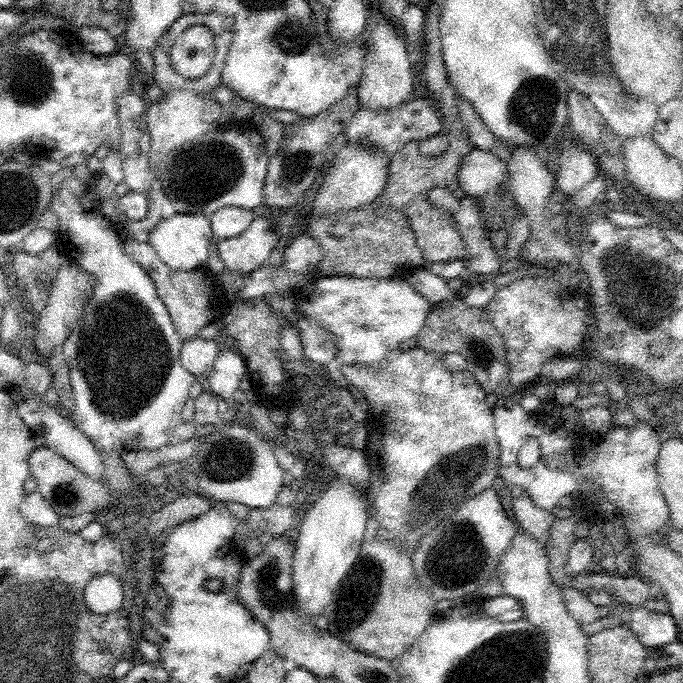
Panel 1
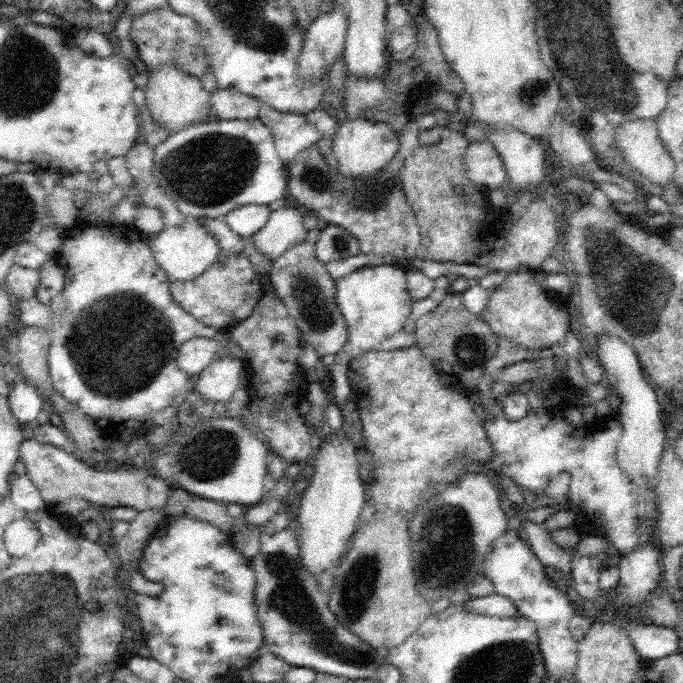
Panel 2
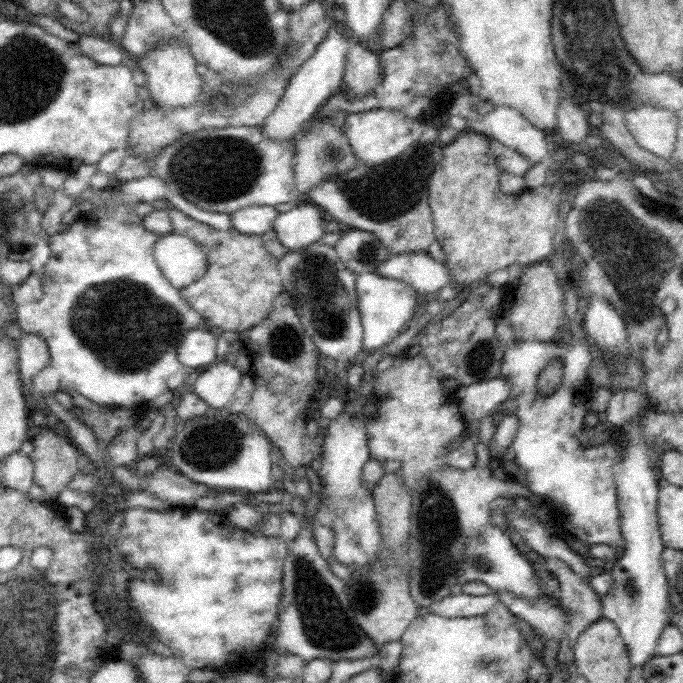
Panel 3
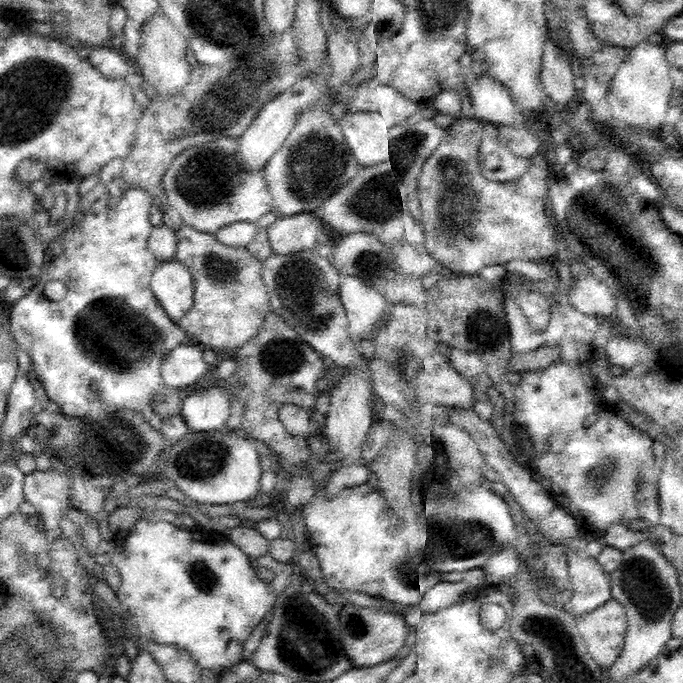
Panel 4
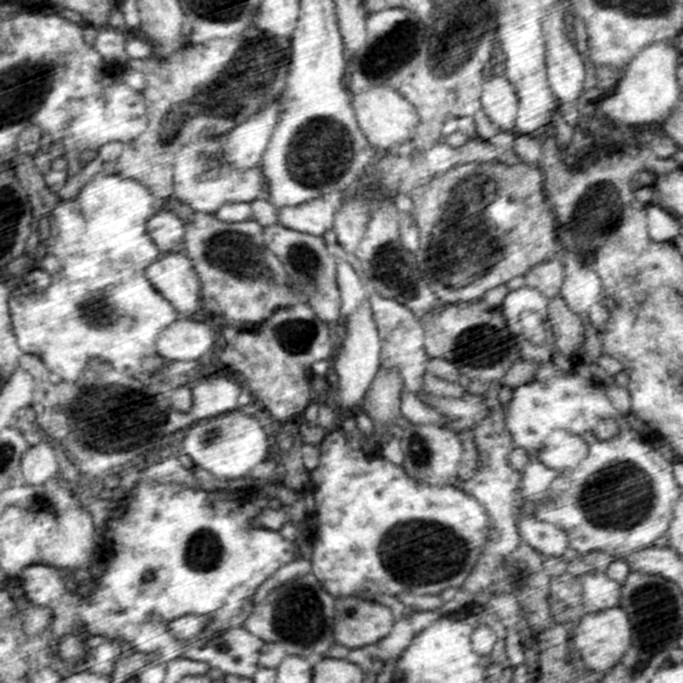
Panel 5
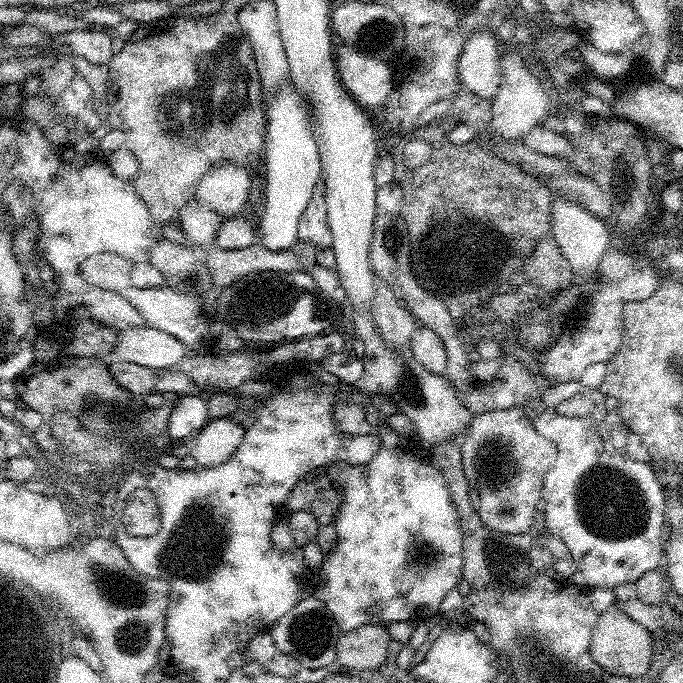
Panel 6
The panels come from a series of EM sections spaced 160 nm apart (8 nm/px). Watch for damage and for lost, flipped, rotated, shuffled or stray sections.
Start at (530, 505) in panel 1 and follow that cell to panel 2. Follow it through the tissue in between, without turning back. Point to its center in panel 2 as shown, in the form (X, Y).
(545, 549)

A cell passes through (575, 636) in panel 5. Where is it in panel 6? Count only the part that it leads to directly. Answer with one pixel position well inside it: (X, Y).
(619, 644)

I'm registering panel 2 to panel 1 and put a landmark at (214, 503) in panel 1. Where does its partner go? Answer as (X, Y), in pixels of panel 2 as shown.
(204, 502)

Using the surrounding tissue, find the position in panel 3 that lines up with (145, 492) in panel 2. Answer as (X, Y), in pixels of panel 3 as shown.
(151, 485)

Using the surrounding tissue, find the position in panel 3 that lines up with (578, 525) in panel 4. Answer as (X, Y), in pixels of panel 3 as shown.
(574, 546)

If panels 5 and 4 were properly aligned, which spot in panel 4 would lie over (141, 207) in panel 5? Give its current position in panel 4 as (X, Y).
(146, 222)

